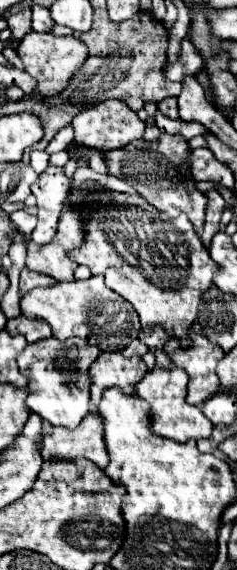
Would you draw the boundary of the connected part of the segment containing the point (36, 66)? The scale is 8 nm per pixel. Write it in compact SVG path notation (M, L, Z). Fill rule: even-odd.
M29 32L17 48L19 58L25 64L25 70L37 80L37 88L35 92L47 100L57 96L71 80L71 76L75 74L75 68L79 68L79 64L87 58L87 46L77 40L75 36L55 36L55 34L37 34L37 32Z

